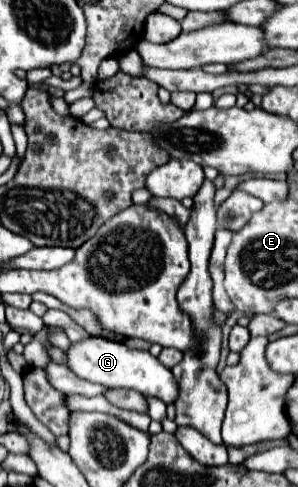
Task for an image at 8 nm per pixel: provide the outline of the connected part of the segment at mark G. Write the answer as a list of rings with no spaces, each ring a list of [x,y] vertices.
[[[90,337],[86,341],[72,345],[68,349],[68,369],[72,369],[78,377],[88,379],[92,383],[102,383],[106,387],[126,387],[156,399],[158,399],[158,389],[148,389],[148,387],[160,387],[160,401],[164,401],[166,405],[176,403],[176,379],[172,377],[172,371],[160,365],[158,357],[154,357],[150,351],[130,349],[120,341]]]

